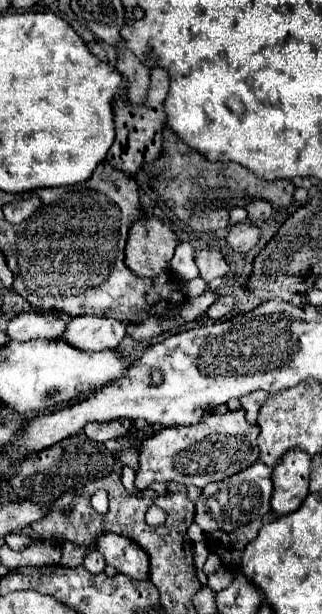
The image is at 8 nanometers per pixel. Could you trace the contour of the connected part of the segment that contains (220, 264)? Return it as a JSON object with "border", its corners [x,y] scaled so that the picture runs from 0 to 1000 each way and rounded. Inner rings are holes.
{"border":[[[618,407],[606,414],[606,430],[612,430],[618,443],[624,443],[624,453],[643,456],[643,459],[699,450],[705,440],[711,440],[693,414],[661,410],[661,407]]]}

